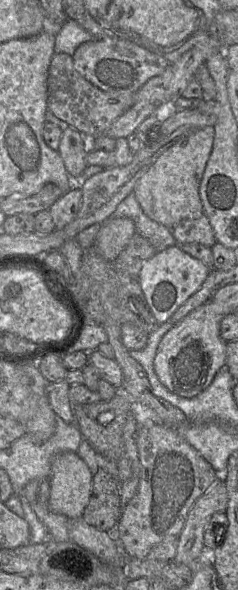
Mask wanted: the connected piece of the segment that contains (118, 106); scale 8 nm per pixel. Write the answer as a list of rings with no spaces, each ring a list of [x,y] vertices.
[[[54,53],[48,72],[47,110],[88,140],[101,135],[111,127],[133,104],[134,92],[107,93],[95,87],[74,68],[73,57]]]

